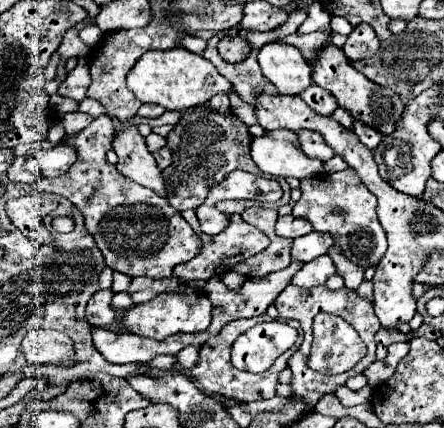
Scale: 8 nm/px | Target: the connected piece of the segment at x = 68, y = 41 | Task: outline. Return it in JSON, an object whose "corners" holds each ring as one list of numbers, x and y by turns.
{"corners":[[87,17,83,22,77,24,73,28,69,29,58,48,58,52,60,53,61,58,64,61,67,61,71,57,83,57,88,56,91,49,83,43,83,41,79,38,79,30,86,26,87,24,95,23,95,18]]}

